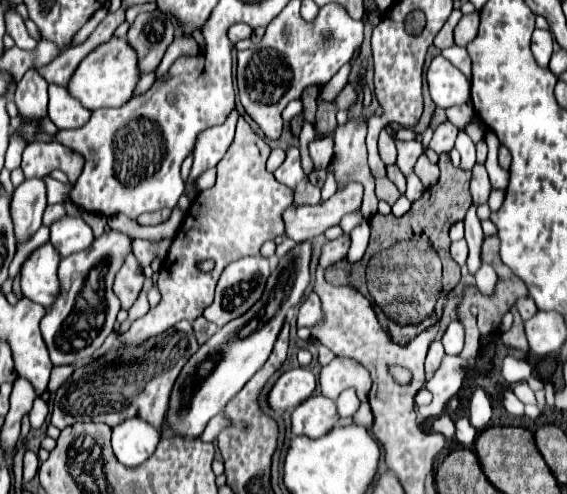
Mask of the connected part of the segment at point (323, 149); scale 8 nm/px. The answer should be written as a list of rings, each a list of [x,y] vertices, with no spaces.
[[[313,140],[309,142],[309,156],[313,160],[315,168],[325,168],[331,160],[331,150],[333,150],[333,140]]]

